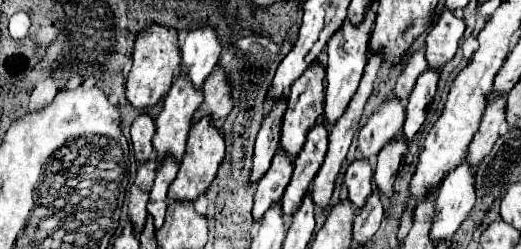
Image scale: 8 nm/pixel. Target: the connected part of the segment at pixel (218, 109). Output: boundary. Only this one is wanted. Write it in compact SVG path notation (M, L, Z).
M223 68L213 70L213 74L205 80L203 94L205 94L205 100L199 106L197 116L211 116L213 122L227 118L227 114L233 108L233 100L231 100L229 74Z

